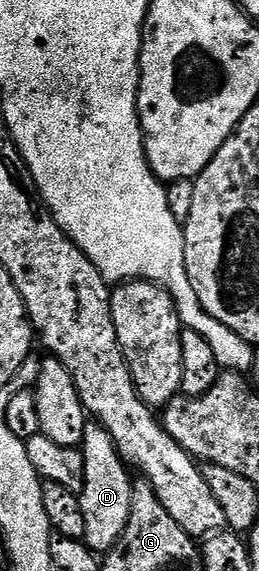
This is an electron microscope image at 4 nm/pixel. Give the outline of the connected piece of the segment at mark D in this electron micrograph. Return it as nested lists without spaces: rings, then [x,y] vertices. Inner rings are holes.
[[[87,424],[80,446],[84,455],[84,487],[78,502],[84,511],[84,540],[96,555],[105,555],[124,535],[132,511],[134,481],[131,470],[122,461],[112,443],[112,435],[103,425]]]

